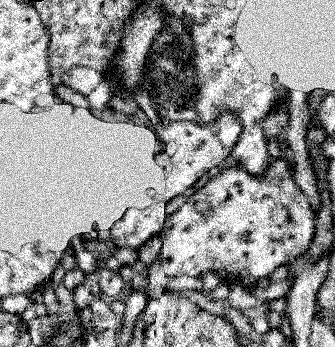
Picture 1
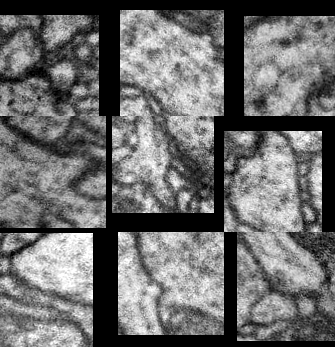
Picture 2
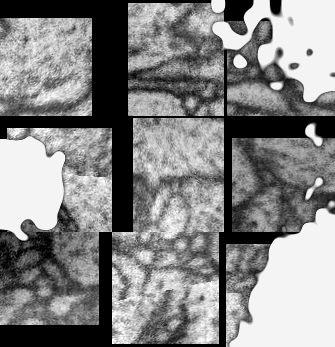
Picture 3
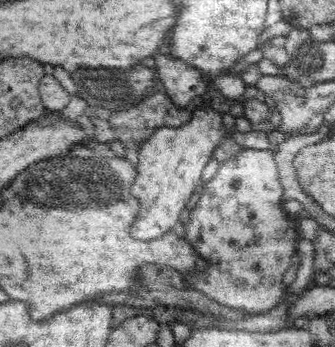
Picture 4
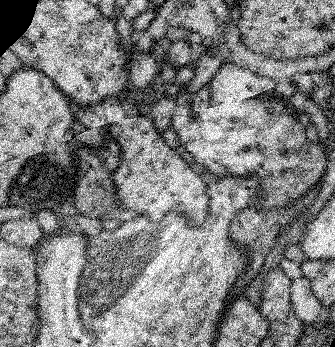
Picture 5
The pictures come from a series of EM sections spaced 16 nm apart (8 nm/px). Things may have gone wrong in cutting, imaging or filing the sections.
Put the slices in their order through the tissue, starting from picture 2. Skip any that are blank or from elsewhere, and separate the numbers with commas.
2, 5, 4, 3, 1

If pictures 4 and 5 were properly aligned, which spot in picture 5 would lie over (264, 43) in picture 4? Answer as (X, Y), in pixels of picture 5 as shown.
(115, 14)

